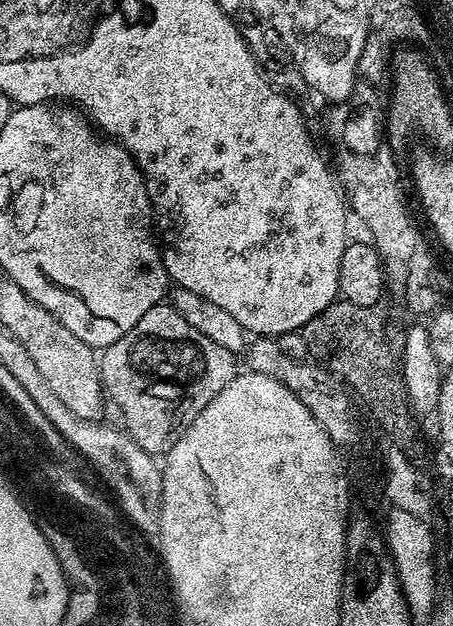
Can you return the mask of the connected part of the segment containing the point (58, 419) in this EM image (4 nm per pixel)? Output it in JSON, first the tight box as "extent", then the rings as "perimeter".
{"extent":[46,400,163,534],"perimeter":[[[58,400],[55,406],[56,412],[51,410],[46,415],[58,439],[69,443],[88,465],[92,464],[99,471],[100,478],[115,491],[115,496],[123,507],[122,515],[136,529],[144,534],[158,533],[163,474],[156,457],[141,450],[141,446],[137,446],[137,442],[133,442],[133,438],[127,435],[126,431],[113,428],[99,420],[77,418],[77,414],[65,407],[65,402]]]}

